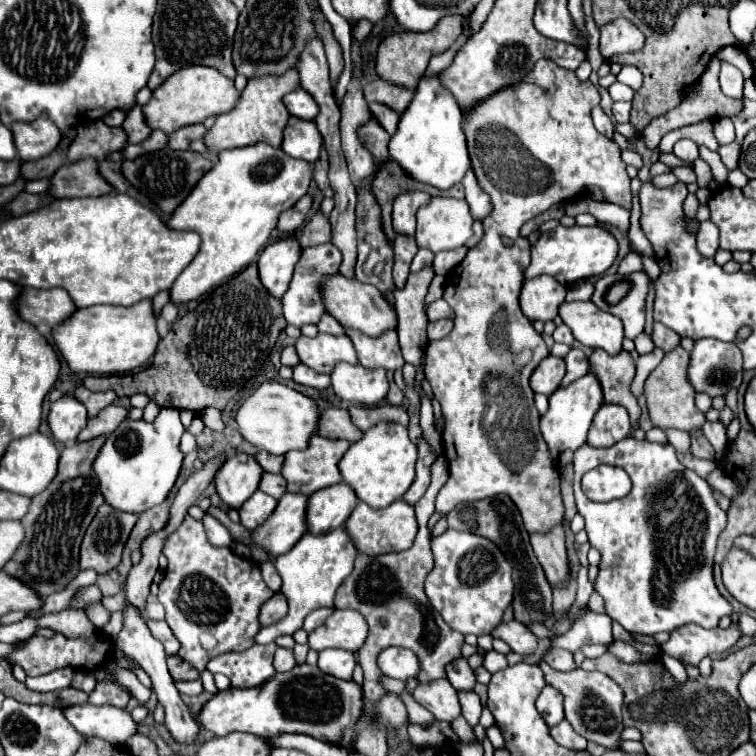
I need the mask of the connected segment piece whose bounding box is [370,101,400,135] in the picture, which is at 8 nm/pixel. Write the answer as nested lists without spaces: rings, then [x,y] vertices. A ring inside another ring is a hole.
[[[372,101],[370,103],[370,113],[378,119],[378,123],[390,133],[394,135],[396,133],[396,127],[398,127],[398,113],[394,109],[388,109],[388,105],[380,105],[378,101]]]

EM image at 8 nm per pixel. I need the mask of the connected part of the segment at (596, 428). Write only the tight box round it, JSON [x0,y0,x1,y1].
[586,403,630,447]

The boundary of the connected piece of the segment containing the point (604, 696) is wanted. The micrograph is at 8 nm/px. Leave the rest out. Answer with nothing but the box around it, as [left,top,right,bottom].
[540,663,624,747]

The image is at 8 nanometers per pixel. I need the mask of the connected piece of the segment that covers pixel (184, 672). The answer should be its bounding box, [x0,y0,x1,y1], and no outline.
[168,655,200,681]

